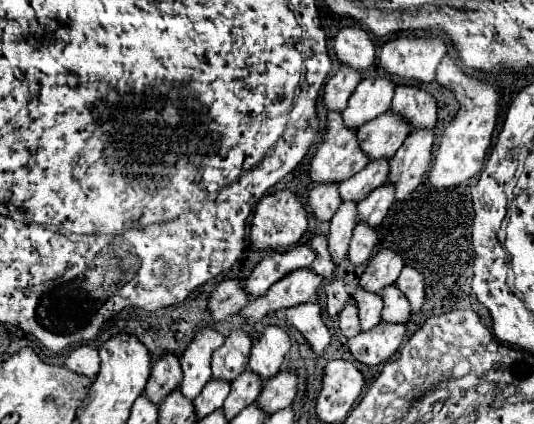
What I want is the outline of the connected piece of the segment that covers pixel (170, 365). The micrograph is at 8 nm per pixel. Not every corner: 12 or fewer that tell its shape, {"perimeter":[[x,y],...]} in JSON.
{"perimeter":[[174,353],[154,361],[146,395],[154,403],[174,391],[182,369]]}

